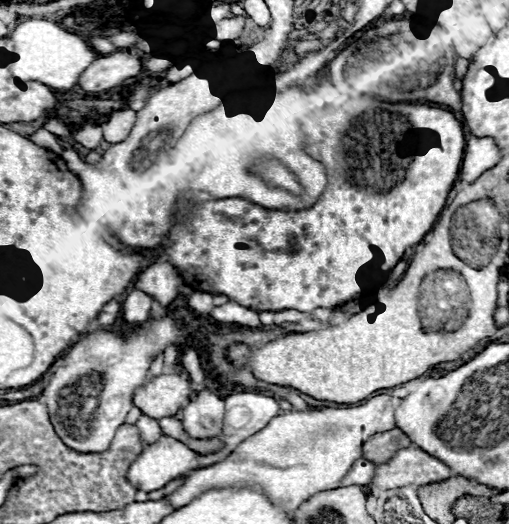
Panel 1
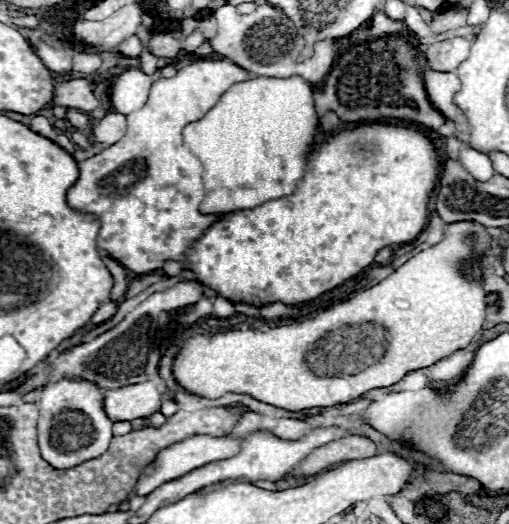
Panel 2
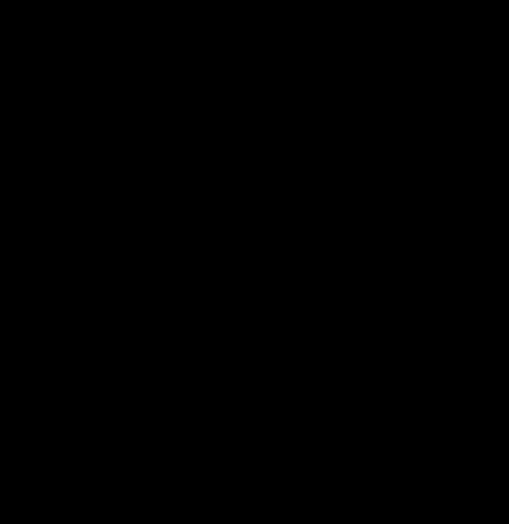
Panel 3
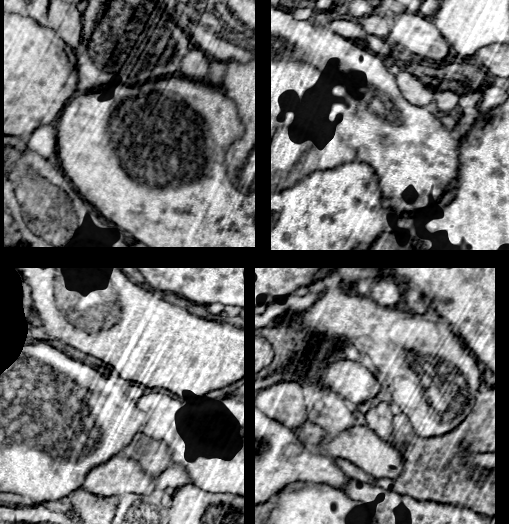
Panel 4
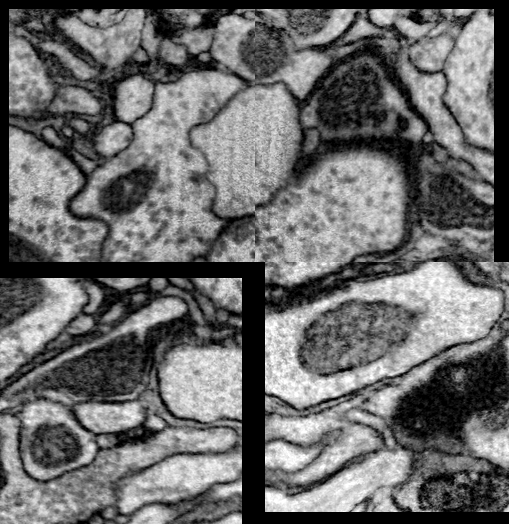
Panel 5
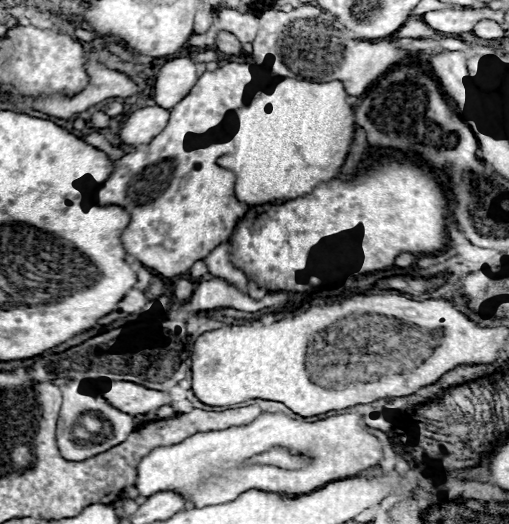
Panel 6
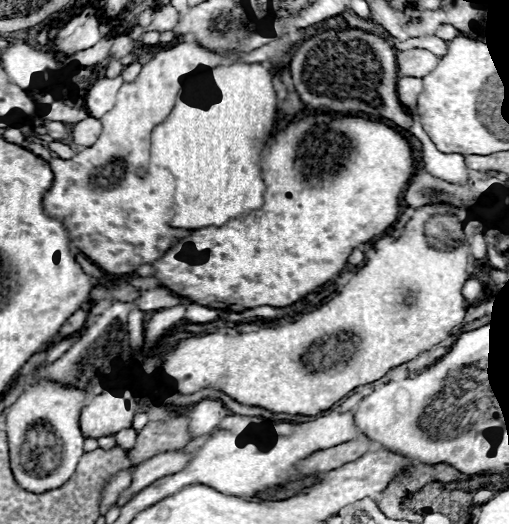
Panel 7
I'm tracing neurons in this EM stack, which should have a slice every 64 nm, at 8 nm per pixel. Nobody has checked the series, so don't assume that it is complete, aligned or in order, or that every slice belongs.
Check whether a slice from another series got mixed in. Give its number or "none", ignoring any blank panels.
none

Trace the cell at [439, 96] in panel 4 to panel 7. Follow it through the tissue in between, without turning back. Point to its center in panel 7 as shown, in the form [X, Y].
[58, 131]

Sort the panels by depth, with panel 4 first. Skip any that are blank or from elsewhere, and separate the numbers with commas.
4, 1, 7, 2, 5, 6

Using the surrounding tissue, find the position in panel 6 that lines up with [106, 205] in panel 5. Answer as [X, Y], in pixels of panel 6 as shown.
[130, 194]

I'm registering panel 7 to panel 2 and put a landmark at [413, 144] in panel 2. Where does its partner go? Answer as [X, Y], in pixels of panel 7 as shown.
[376, 143]

